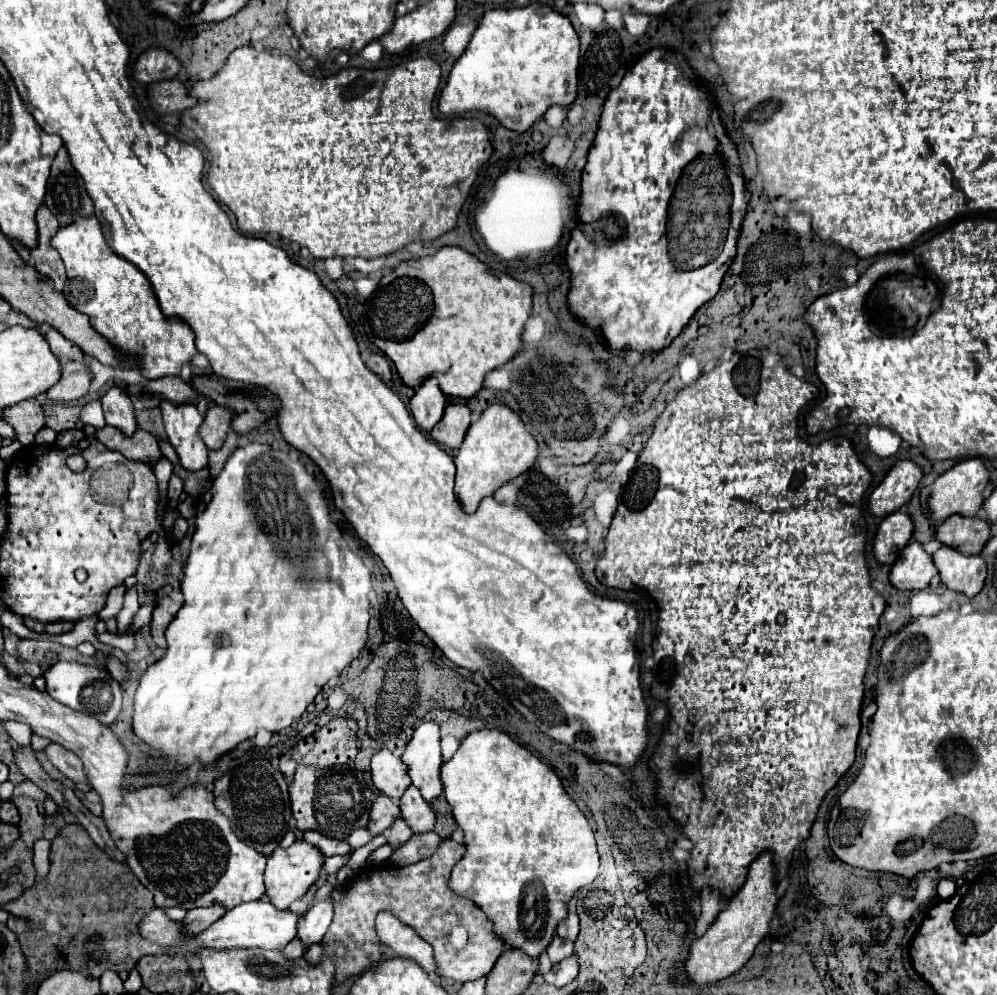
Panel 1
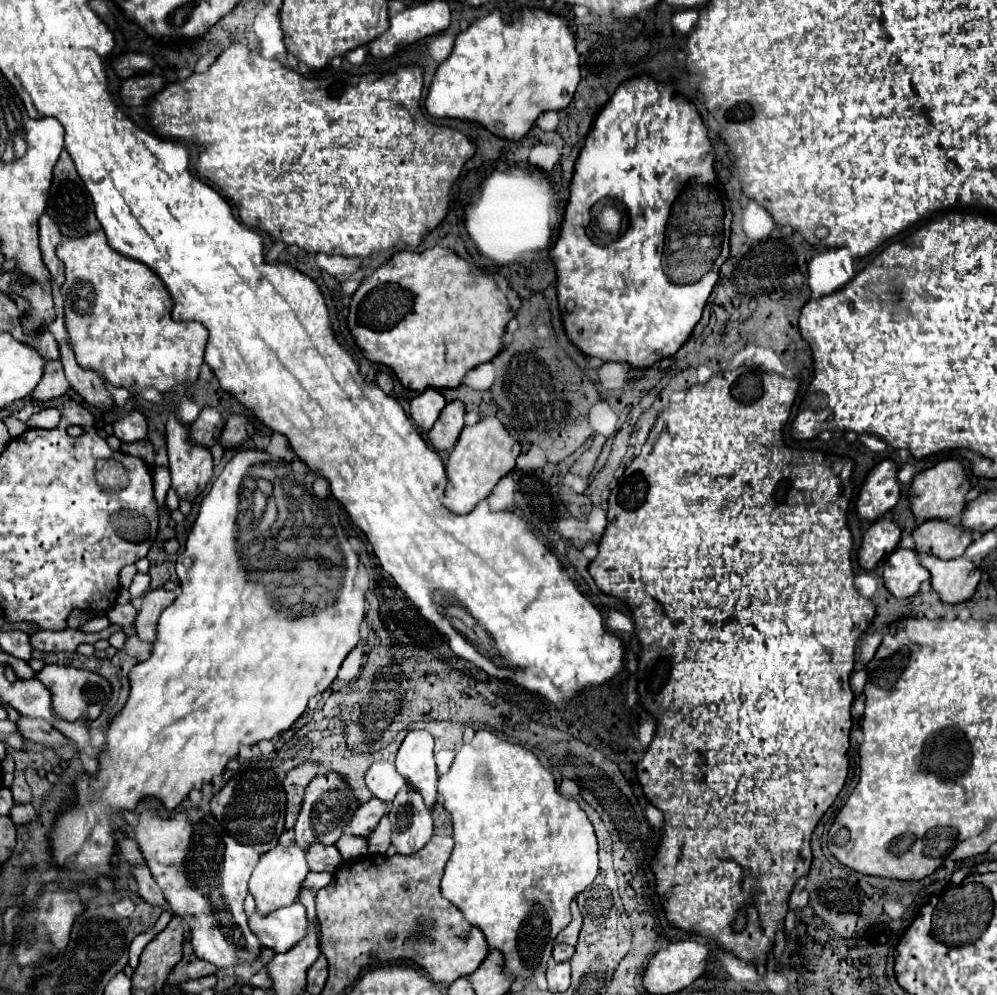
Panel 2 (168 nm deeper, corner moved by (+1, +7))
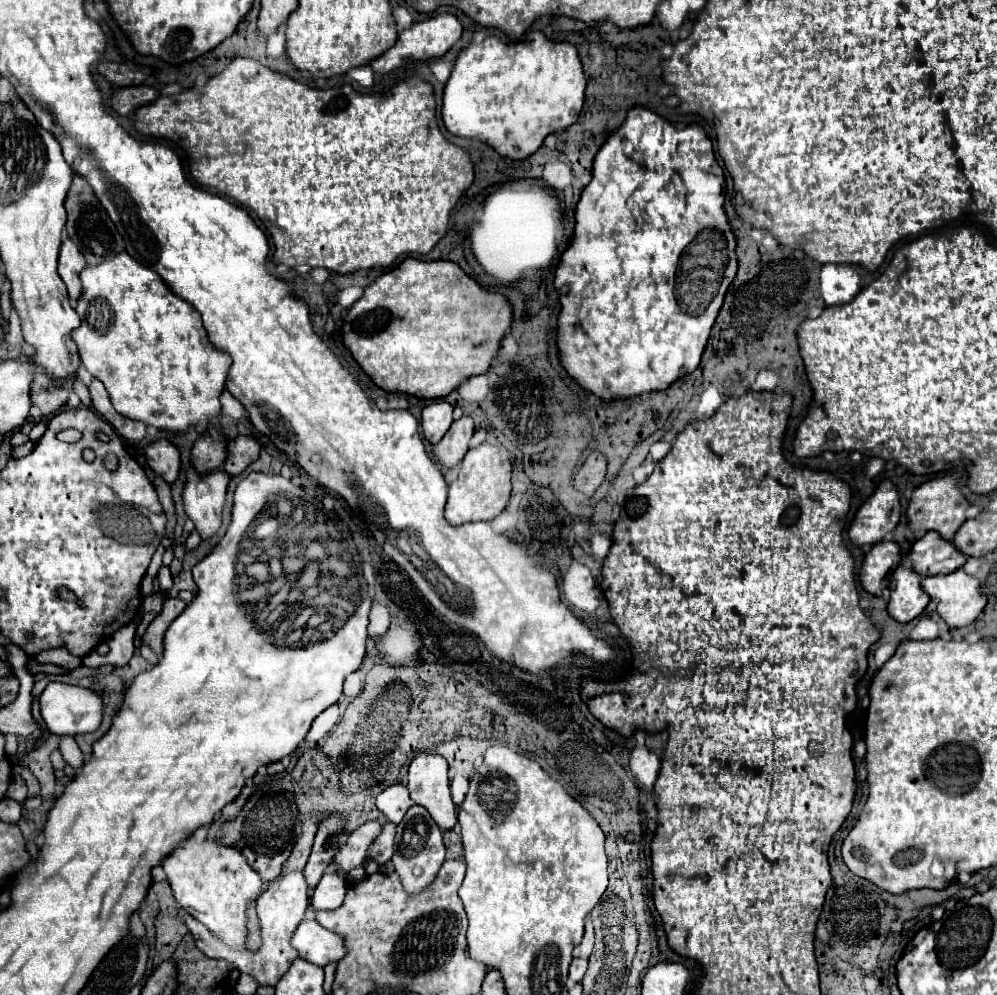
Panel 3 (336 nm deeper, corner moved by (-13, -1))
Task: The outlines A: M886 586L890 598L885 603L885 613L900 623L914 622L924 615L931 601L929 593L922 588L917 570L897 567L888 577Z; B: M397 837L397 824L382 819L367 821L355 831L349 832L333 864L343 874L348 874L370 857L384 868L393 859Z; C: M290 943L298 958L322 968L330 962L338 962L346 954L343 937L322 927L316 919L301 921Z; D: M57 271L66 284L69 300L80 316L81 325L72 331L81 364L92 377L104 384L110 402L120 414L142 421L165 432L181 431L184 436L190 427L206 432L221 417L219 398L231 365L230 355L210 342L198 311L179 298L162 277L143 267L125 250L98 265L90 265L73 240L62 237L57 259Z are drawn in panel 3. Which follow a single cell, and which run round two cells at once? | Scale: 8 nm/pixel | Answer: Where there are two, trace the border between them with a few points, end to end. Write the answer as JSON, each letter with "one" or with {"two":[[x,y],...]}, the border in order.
{"A":"one","B":{"two":[[382,821],[381,830],[369,846],[367,856]]},"C":"one","D":{"two":[[87,264],[79,272],[81,290],[74,304]]}}

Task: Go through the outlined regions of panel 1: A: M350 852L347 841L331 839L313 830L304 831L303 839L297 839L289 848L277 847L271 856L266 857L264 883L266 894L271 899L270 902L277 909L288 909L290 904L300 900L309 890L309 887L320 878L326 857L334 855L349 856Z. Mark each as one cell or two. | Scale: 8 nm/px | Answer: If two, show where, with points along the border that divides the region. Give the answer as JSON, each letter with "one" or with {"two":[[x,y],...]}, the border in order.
{"A":{"two":[[303,839],[312,843],[325,857]]}}

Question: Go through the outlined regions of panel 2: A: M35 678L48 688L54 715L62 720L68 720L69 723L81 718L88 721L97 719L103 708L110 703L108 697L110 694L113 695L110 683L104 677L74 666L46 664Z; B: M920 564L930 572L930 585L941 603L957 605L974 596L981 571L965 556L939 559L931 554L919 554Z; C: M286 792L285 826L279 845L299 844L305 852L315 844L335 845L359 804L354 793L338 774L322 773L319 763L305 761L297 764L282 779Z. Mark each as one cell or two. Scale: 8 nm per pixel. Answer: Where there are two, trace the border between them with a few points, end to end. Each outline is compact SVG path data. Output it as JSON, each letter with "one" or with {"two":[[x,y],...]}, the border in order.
{"A":"one","B":"one","C":{"two":[[321,773],[304,788],[301,806],[293,827],[295,843]]}}

